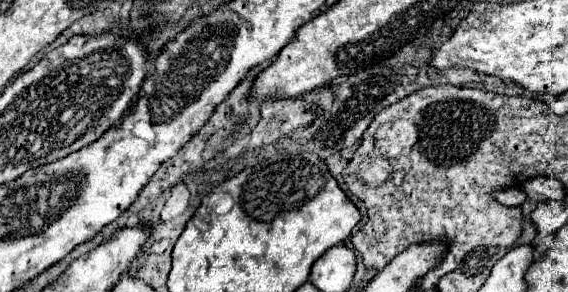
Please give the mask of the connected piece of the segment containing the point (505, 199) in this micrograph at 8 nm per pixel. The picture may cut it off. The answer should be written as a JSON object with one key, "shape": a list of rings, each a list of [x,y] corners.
{"shape":[[[513,187],[507,191],[499,191],[499,195],[495,195],[495,199],[503,205],[521,205],[527,199],[527,195],[525,195],[525,191]]]}

